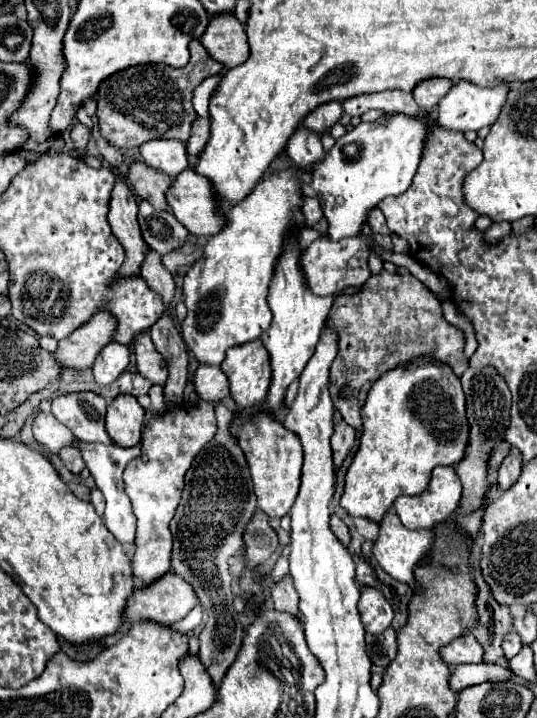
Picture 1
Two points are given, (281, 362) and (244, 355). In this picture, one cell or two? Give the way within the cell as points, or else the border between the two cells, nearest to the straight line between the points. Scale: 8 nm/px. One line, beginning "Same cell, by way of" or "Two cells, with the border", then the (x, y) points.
Two cells, with the border (260, 338), (270, 354), (272, 368), (272, 380), (268, 398), (264, 404), (261, 404), (260, 409)

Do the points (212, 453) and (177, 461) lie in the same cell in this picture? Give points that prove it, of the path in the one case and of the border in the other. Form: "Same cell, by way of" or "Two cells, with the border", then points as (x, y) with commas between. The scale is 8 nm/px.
Two cells, with the border (173, 541), (173, 535), (169, 526), (181, 501), (186, 471), (192, 466), (196, 455), (216, 435), (215, 404)

